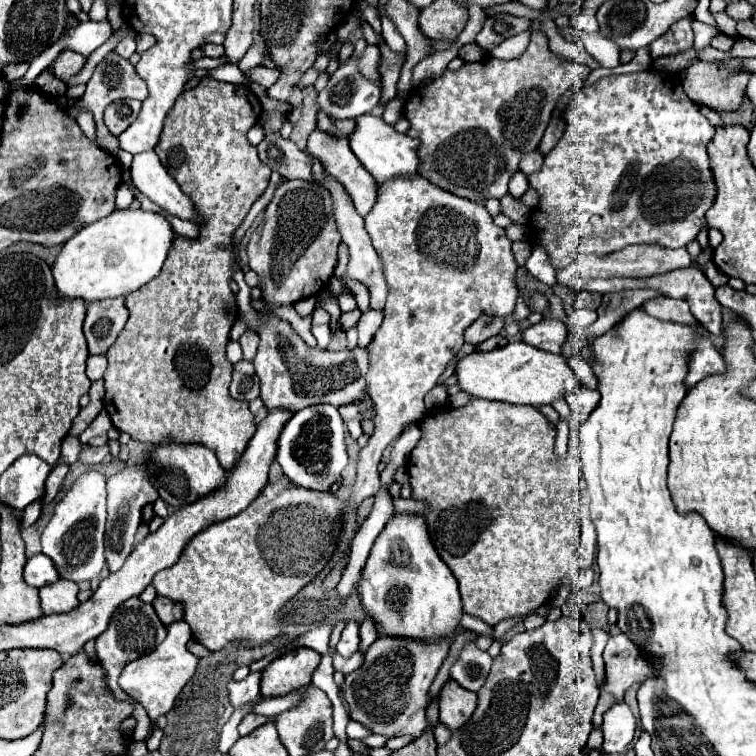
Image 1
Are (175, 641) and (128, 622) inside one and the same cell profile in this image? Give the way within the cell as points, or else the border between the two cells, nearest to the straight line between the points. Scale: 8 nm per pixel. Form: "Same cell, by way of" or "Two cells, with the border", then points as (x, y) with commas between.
Two cells, with the border (119, 677), (129, 663), (153, 652), (165, 640), (167, 634), (166, 626)

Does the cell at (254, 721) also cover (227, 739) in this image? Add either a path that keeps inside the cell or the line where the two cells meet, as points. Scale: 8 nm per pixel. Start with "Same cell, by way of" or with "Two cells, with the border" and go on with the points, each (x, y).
Two cells, with the border (240, 737), (238, 732), (238, 726), (243, 720), (244, 716), (248, 715), (250, 712)

